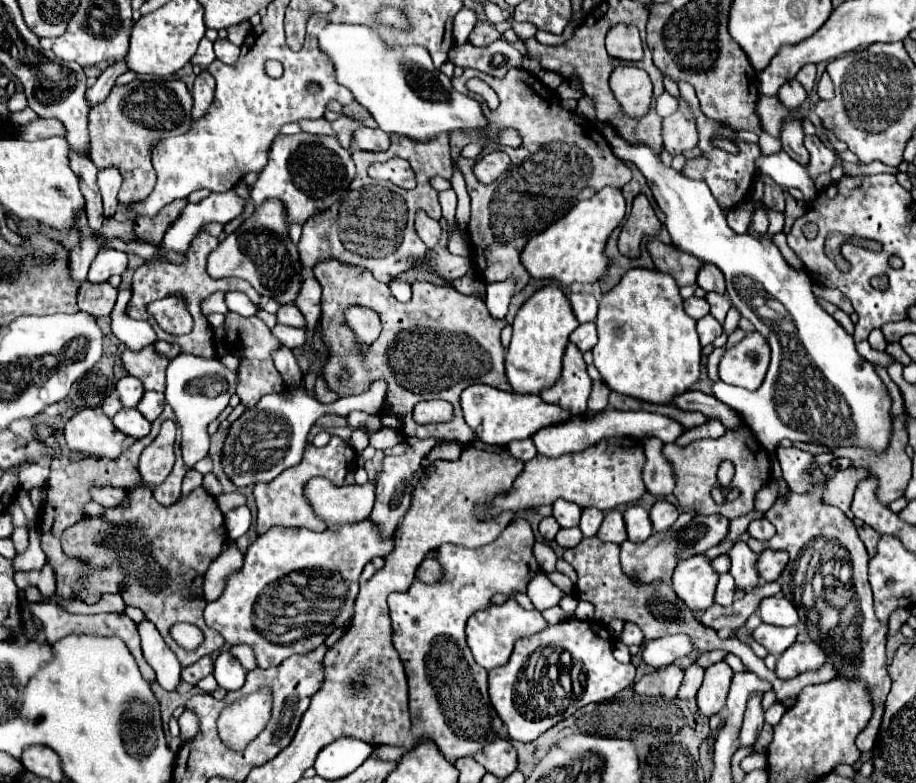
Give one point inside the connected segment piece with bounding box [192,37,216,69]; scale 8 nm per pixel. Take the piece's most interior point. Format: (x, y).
(204, 56)

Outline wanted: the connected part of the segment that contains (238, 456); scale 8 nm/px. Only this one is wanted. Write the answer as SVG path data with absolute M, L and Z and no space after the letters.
M378 381L370 387L370 393L356 395L356 397L344 397L338 399L330 405L322 405L316 399L308 397L302 389L294 387L288 393L270 393L264 395L258 405L250 411L244 411L238 421L232 423L226 443L224 443L224 471L226 475L234 481L234 485L244 487L244 485L254 485L254 483L268 483L274 477L278 477L282 471L288 467L294 467L300 463L304 447L306 447L306 437L310 427L320 419L324 413L338 413L338 415L348 415L350 411L366 411L370 415L378 413L378 399L376 393L380 393L384 401L386 393L386 383Z

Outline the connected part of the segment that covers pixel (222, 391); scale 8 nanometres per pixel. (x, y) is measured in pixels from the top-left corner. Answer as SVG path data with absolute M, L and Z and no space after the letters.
M180 353L174 357L166 371L166 401L176 413L182 427L182 459L192 469L200 459L208 455L208 423L214 421L228 405L230 395L236 391L236 373L228 371L218 359L204 359L196 355Z

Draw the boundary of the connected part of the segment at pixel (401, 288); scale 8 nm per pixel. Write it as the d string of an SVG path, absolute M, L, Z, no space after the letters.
M392 281L392 283L390 283L390 289L392 289L392 295L394 295L398 301L402 301L402 303L406 303L406 301L412 297L410 285L408 285L406 281Z

